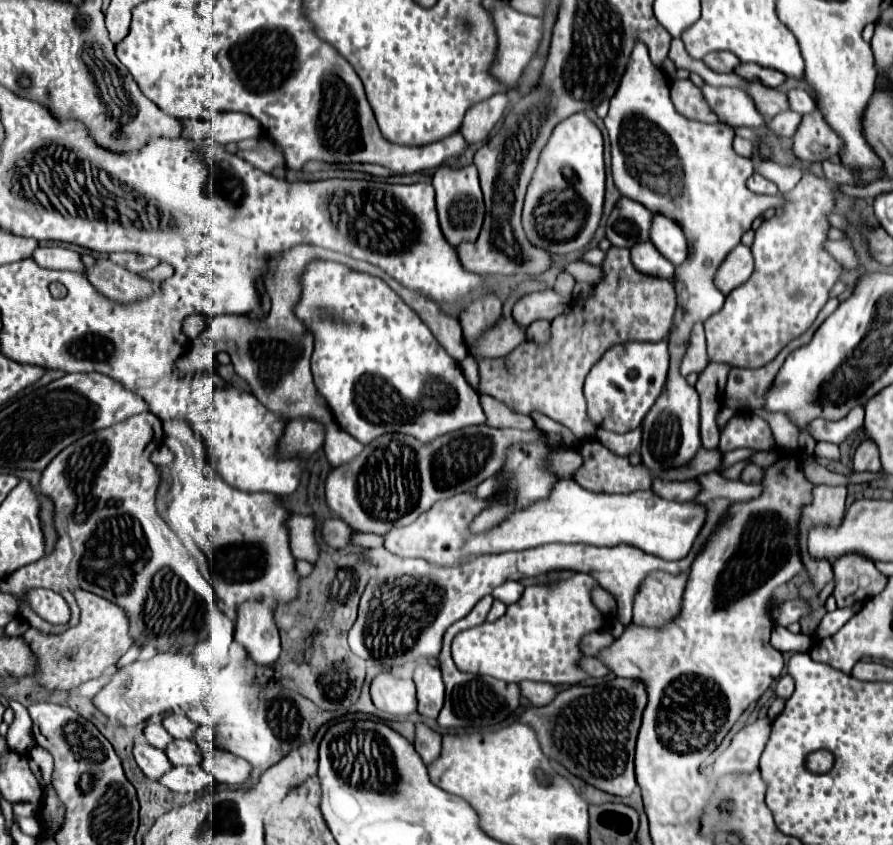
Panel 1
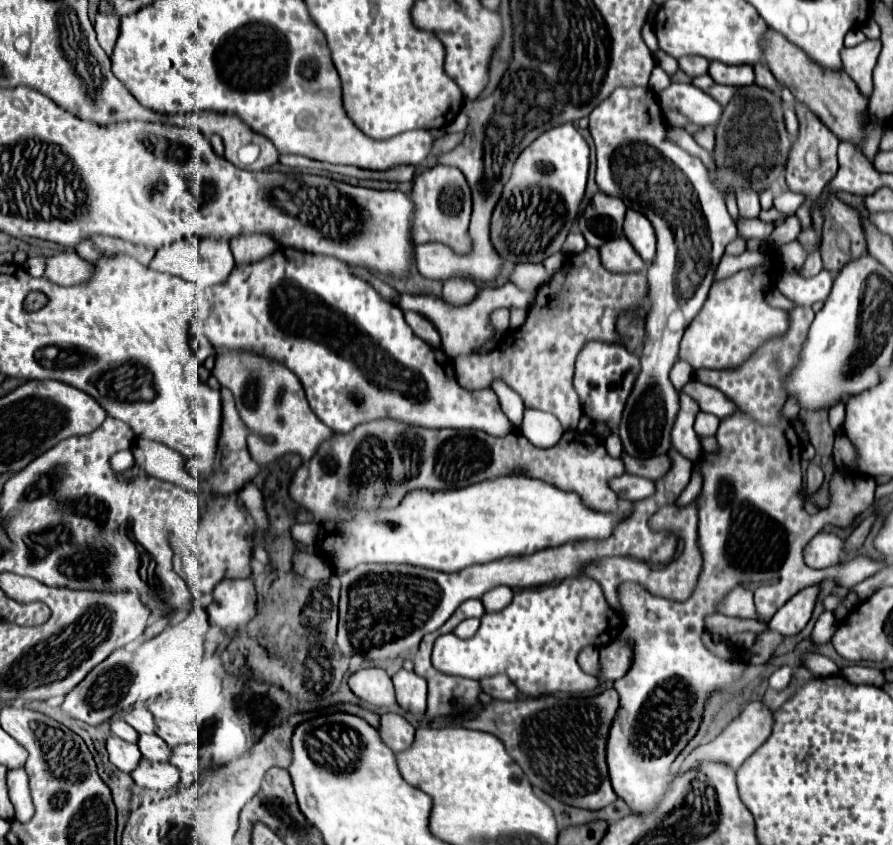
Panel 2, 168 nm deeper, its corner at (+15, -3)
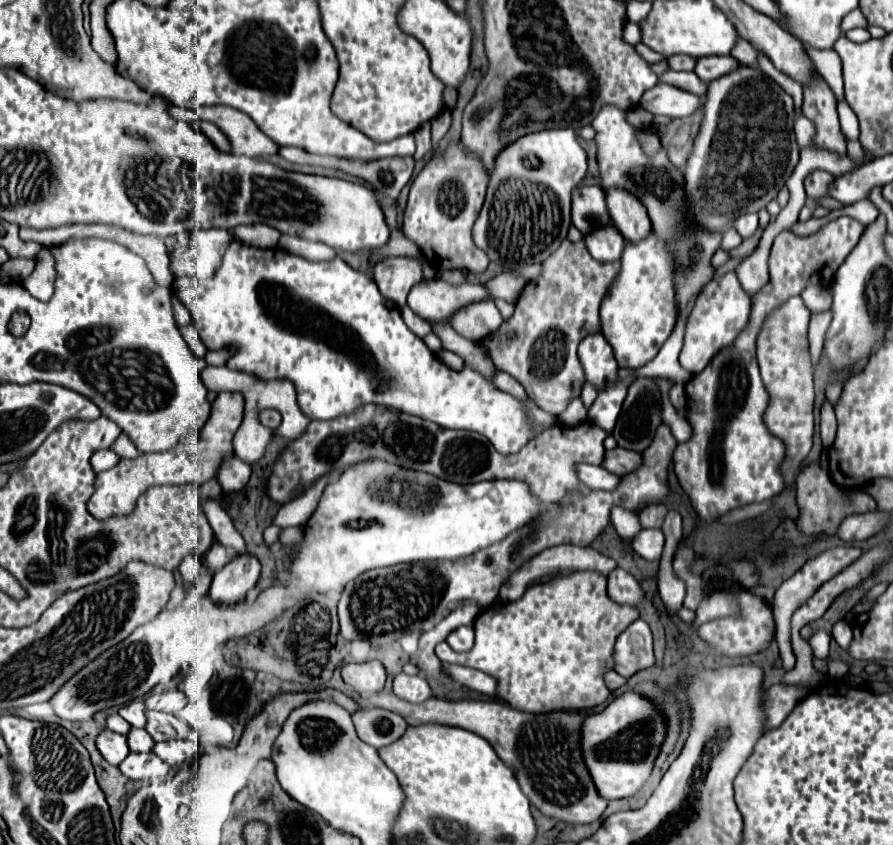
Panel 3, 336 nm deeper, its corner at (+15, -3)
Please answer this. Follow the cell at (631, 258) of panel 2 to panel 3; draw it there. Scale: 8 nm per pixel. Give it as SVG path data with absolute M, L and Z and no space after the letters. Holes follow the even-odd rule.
M614 226L600 228L600 232L592 232L592 236L584 236L584 242L588 244L588 252L592 252L592 258L600 262L620 260L622 250L626 246L626 240Z

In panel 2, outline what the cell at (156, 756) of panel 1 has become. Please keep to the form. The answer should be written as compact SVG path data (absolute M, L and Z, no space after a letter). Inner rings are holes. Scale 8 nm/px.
M110 736L108 742L106 742L106 748L110 748L110 762L120 768L122 772L134 772L136 770L136 764L140 764L140 750L136 744L130 744L130 742L124 742L116 736Z

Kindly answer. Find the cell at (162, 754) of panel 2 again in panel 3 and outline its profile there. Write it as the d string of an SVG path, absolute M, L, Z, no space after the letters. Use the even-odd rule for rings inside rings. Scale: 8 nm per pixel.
M130 728L128 732L128 746L132 752L152 752L154 740L146 730L138 730L138 728Z

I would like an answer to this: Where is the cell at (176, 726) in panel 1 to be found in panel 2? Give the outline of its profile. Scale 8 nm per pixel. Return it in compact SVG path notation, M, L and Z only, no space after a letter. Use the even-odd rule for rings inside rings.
M144 706L130 710L130 712L124 716L124 720L126 720L132 728L136 728L140 734L156 734L156 720L154 720L154 716L152 716Z

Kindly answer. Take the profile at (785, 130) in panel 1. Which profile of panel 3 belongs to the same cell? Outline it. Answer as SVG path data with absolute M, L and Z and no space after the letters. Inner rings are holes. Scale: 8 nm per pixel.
M798 116L796 118L796 124L794 124L794 132L796 132L796 138L798 138L798 146L800 148L812 146L812 140L816 136L816 128L814 128L814 124L808 118Z

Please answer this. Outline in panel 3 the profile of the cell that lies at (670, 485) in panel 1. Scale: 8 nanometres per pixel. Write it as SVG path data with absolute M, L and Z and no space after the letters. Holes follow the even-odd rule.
M580 464L576 476L580 476L580 482L590 490L614 490L620 484L620 476L594 464Z

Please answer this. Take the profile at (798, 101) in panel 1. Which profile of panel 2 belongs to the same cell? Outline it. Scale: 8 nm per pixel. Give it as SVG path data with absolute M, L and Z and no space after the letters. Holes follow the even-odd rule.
M756 64L756 66L754 66L754 72L756 72L756 84L758 84L760 88L766 88L766 90L774 92L776 96L780 96L780 84L778 84L778 80L772 76L772 72L770 72L766 66Z

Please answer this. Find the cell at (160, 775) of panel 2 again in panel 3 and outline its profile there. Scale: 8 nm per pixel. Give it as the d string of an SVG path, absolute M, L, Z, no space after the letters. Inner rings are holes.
M130 752L124 762L118 766L126 778L132 780L150 780L150 778L164 778L170 772L170 766L164 764L156 754L138 754Z

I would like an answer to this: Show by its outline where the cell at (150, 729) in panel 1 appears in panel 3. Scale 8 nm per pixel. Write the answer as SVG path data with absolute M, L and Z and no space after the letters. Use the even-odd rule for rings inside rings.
M110 714L108 718L106 718L106 724L108 724L108 728L112 730L112 732L118 732L118 734L128 734L128 730L130 730L130 724L128 722L124 722L124 718L120 716L120 714Z

